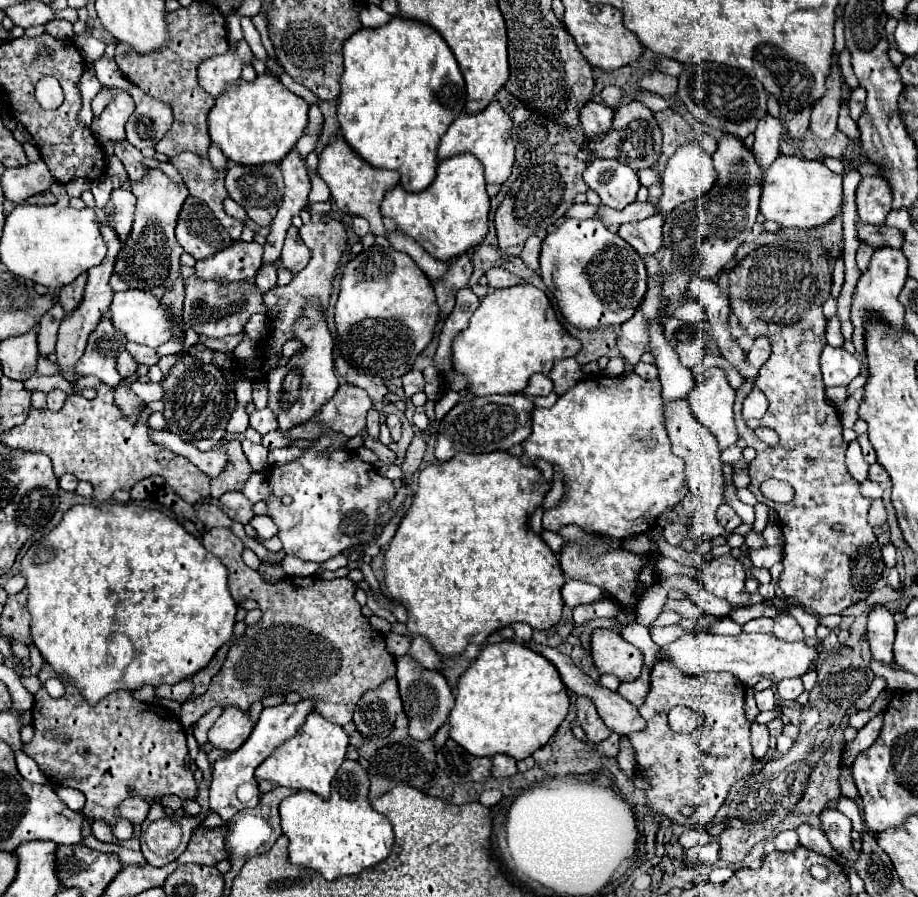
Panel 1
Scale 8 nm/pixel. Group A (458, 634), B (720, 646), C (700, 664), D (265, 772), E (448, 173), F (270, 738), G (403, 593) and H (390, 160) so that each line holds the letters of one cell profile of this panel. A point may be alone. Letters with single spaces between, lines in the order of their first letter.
A G
B C
D
E
F
H

